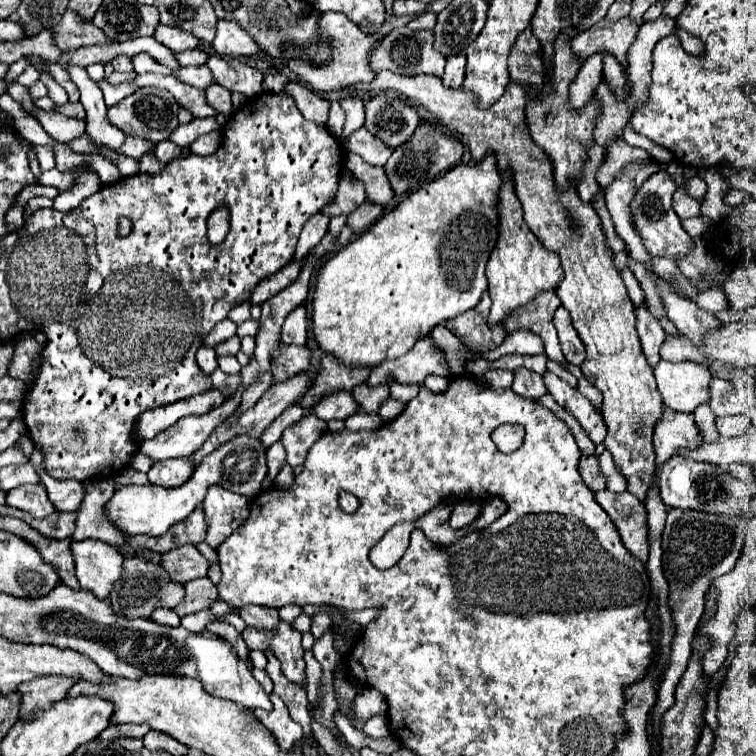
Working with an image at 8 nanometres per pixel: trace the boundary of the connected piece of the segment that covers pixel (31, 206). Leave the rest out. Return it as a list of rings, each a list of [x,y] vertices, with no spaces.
[[[38,196],[28,201],[24,209],[24,219],[28,219],[35,211],[42,208],[52,208],[53,200],[47,197]]]

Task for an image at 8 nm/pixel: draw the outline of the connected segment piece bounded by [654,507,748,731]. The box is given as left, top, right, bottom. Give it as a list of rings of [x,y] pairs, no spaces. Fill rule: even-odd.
[[[668,509],[666,527],[662,533],[662,549],[664,549],[664,575],[670,583],[668,603],[672,607],[672,617],[676,625],[676,637],[672,641],[670,665],[664,673],[664,681],[658,689],[658,703],[654,707],[654,727],[660,729],[660,717],[666,709],[674,705],[674,689],[688,665],[692,655],[692,639],[698,627],[698,621],[706,609],[704,597],[712,581],[724,573],[728,573],[738,561],[744,541],[748,537],[748,517],[728,517],[720,513],[704,513],[690,509]]]

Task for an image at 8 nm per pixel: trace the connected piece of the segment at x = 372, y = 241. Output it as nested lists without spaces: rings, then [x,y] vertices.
[[[488,151],[474,167],[456,165],[444,177],[410,193],[394,211],[382,215],[368,231],[330,257],[314,289],[312,331],[318,345],[346,365],[374,367],[386,357],[402,357],[436,325],[476,307],[488,289],[484,267],[498,241],[500,185],[496,155]]]

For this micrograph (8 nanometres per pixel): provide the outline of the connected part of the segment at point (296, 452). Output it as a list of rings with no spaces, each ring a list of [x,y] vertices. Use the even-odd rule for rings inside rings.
[[[310,413],[310,417],[304,417],[302,421],[298,421],[296,425],[288,427],[282,433],[282,445],[286,447],[288,453],[288,463],[292,467],[302,465],[306,459],[308,449],[320,439],[320,435],[324,435],[328,431],[326,421],[318,419],[316,415]]]

